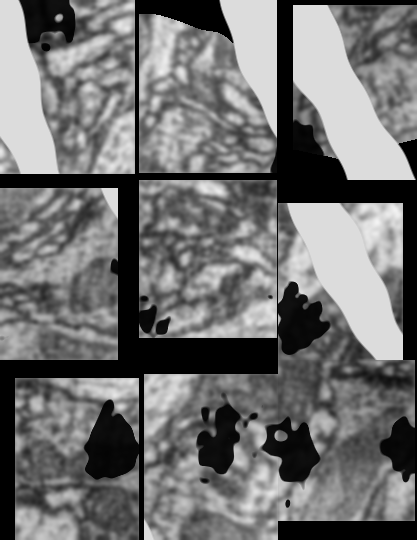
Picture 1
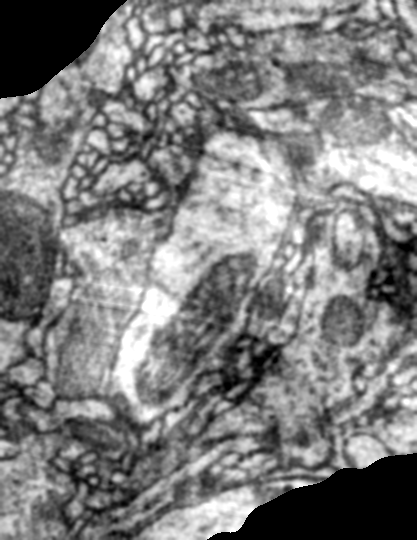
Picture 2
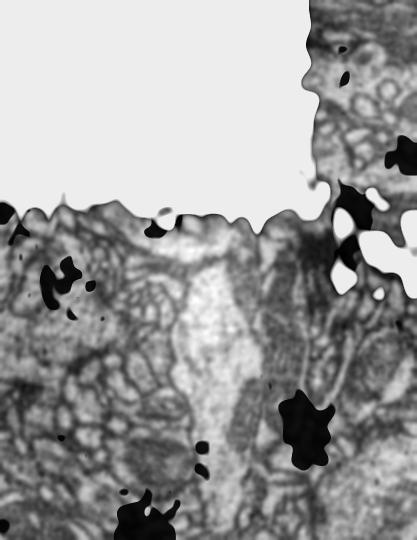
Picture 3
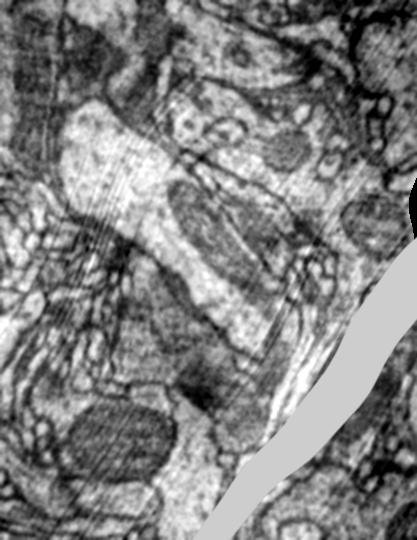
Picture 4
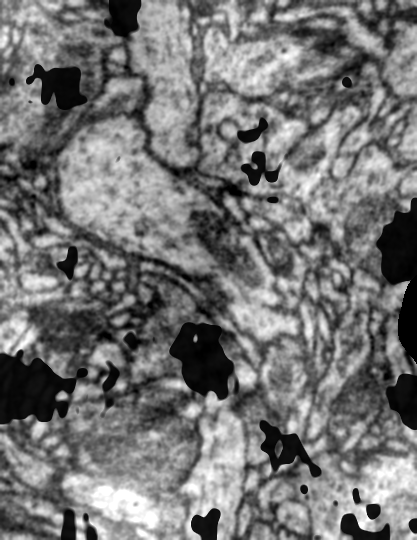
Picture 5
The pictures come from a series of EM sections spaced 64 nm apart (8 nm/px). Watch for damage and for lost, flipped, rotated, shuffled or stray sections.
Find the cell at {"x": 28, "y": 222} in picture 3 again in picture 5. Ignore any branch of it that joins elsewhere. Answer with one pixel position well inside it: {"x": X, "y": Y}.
{"x": 4, "y": 247}

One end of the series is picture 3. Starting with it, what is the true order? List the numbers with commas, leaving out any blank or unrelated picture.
3, 5, 4, 1, 2

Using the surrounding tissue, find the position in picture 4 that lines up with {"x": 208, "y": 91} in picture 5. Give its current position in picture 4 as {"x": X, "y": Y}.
{"x": 172, "y": 61}

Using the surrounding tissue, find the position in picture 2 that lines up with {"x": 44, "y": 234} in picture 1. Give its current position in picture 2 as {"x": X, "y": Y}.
{"x": 221, "y": 388}

